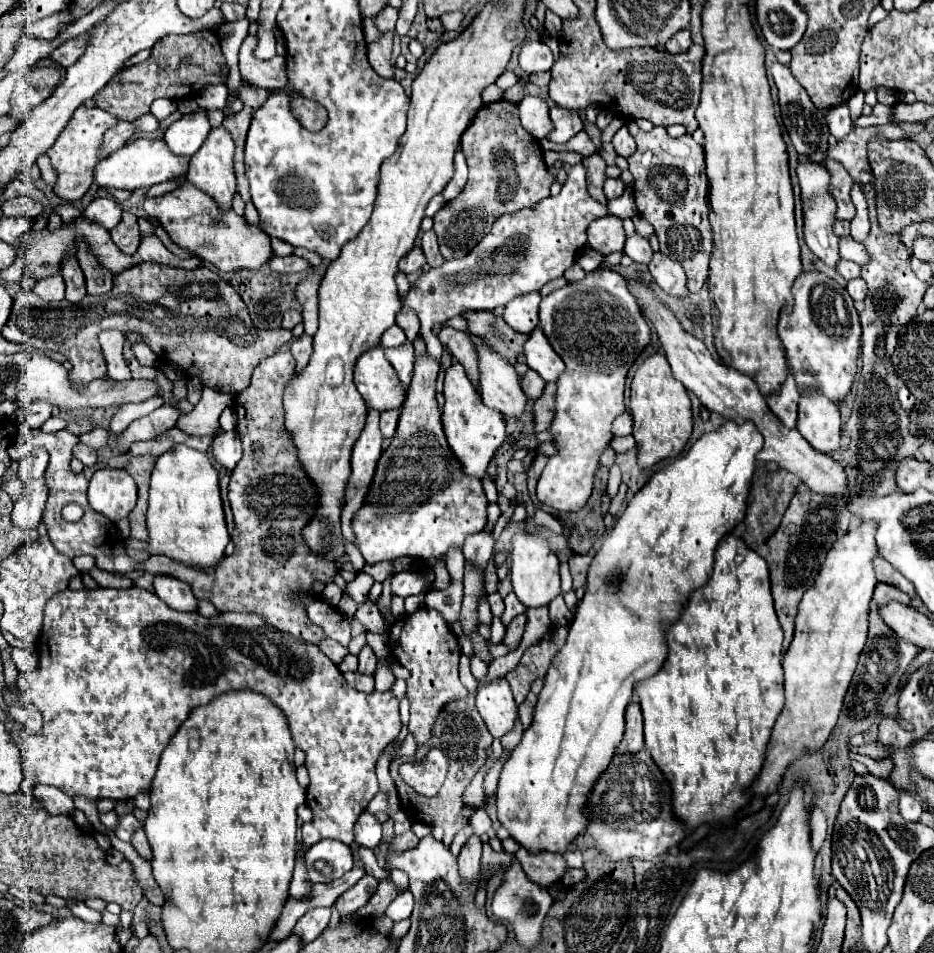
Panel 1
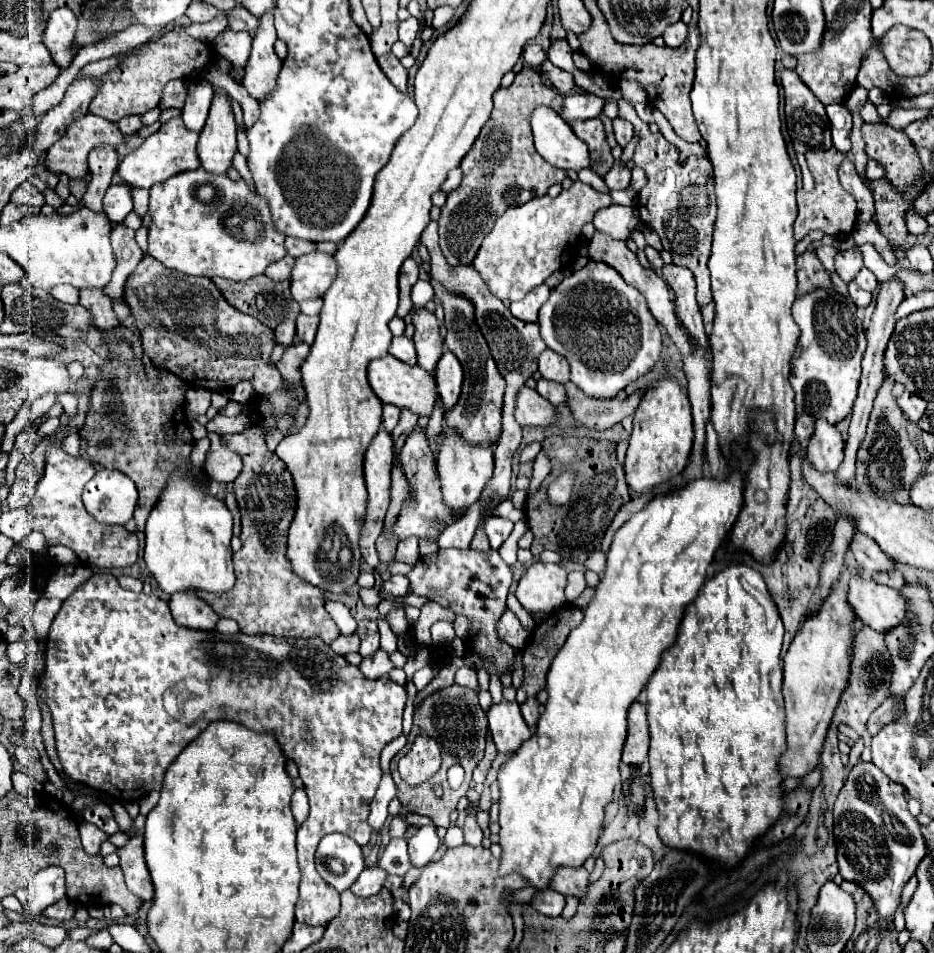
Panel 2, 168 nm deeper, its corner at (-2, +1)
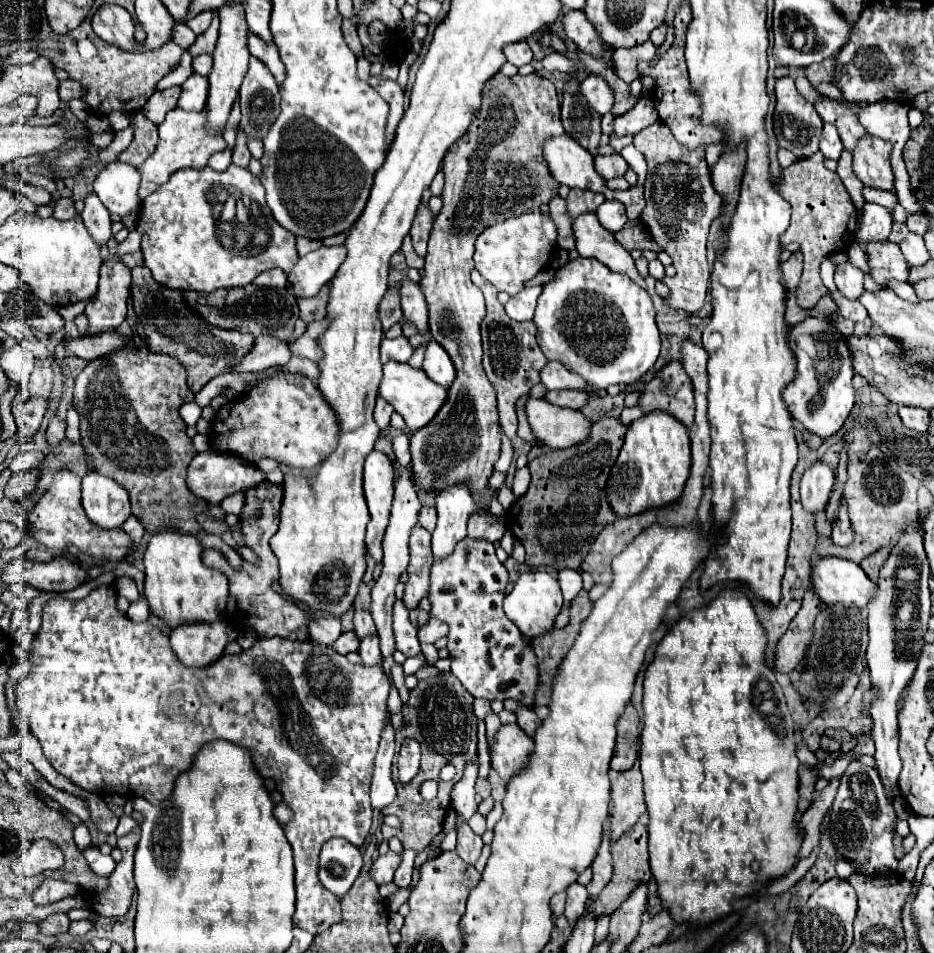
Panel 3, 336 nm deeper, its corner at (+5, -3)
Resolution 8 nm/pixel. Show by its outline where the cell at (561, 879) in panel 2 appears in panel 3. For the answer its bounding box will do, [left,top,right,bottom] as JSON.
[564,883,588,925]

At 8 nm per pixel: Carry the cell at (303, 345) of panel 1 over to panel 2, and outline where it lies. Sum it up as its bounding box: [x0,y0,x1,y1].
[297,315,319,345]

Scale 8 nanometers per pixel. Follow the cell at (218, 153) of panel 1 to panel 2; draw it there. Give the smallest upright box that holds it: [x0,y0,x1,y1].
[197,95,237,175]

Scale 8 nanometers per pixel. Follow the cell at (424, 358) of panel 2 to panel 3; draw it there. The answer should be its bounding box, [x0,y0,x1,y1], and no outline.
[400,277,428,333]

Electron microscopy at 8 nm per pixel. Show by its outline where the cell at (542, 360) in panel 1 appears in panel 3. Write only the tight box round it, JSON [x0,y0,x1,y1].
[540,361,592,391]

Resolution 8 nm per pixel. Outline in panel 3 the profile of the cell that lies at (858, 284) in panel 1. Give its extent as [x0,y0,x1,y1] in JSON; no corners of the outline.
[830,291,866,323]

